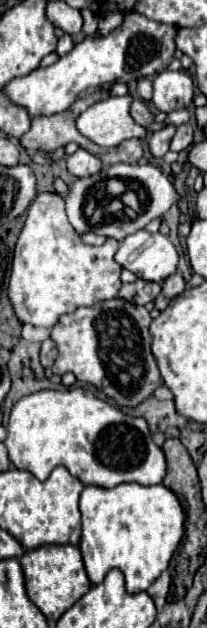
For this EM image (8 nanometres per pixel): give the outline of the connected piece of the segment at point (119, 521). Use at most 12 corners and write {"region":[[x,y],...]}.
{"region":[[165,485],[85,487],[79,549],[91,585],[127,593],[169,567],[185,533]]}

